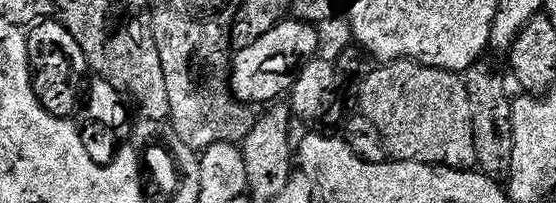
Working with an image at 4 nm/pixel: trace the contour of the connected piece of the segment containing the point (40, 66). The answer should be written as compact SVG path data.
M39 20L33 23L26 34L26 61L29 73L32 75L34 94L40 100L42 107L52 116L69 119L70 113L80 106L79 95L78 98L74 95L74 86L81 84L82 73L87 73L88 70L84 52L80 52L80 44L72 40L72 32L68 32L68 28L53 20Z

